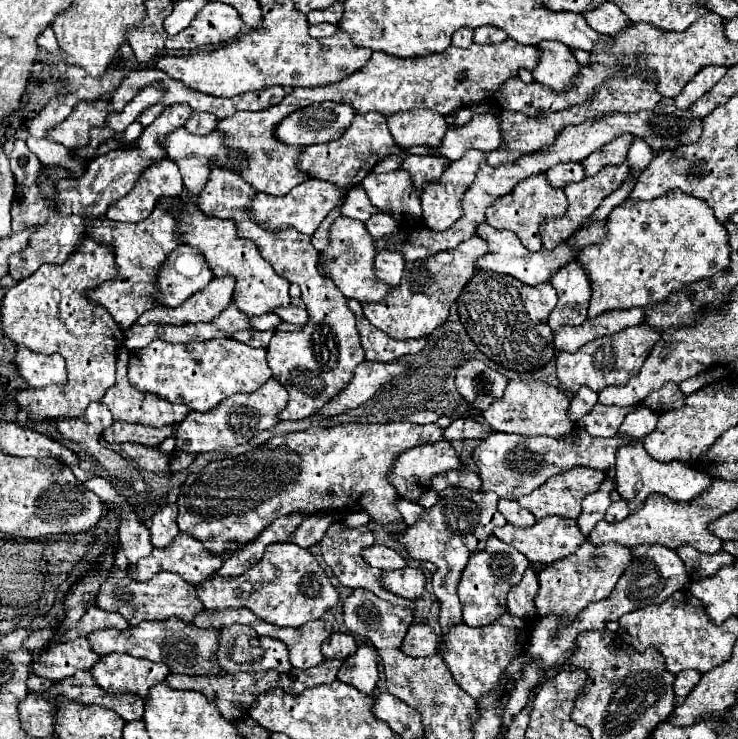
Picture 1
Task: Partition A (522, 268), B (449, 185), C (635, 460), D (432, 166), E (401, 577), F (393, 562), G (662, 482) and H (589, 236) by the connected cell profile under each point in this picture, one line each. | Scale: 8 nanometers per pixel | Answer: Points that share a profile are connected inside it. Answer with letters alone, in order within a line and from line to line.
A H
B
C G
D
E
F

